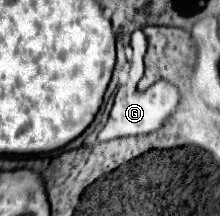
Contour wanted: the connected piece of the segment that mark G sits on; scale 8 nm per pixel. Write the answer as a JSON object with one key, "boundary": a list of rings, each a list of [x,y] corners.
{"boundary":[[[134,30],[132,32],[132,38],[130,38],[130,46],[132,46],[133,56],[130,60],[130,78],[126,84],[122,84],[114,96],[114,106],[110,110],[110,118],[106,122],[106,126],[102,128],[102,132],[98,134],[98,140],[106,142],[106,140],[112,140],[112,138],[120,138],[120,136],[136,136],[136,134],[148,134],[148,132],[154,132],[162,126],[162,122],[168,118],[168,114],[172,114],[170,106],[160,106],[158,100],[152,100],[152,88],[148,88],[146,92],[138,92],[136,84],[142,76],[142,70],[144,70],[144,54],[146,54],[146,38],[140,30]]]}

